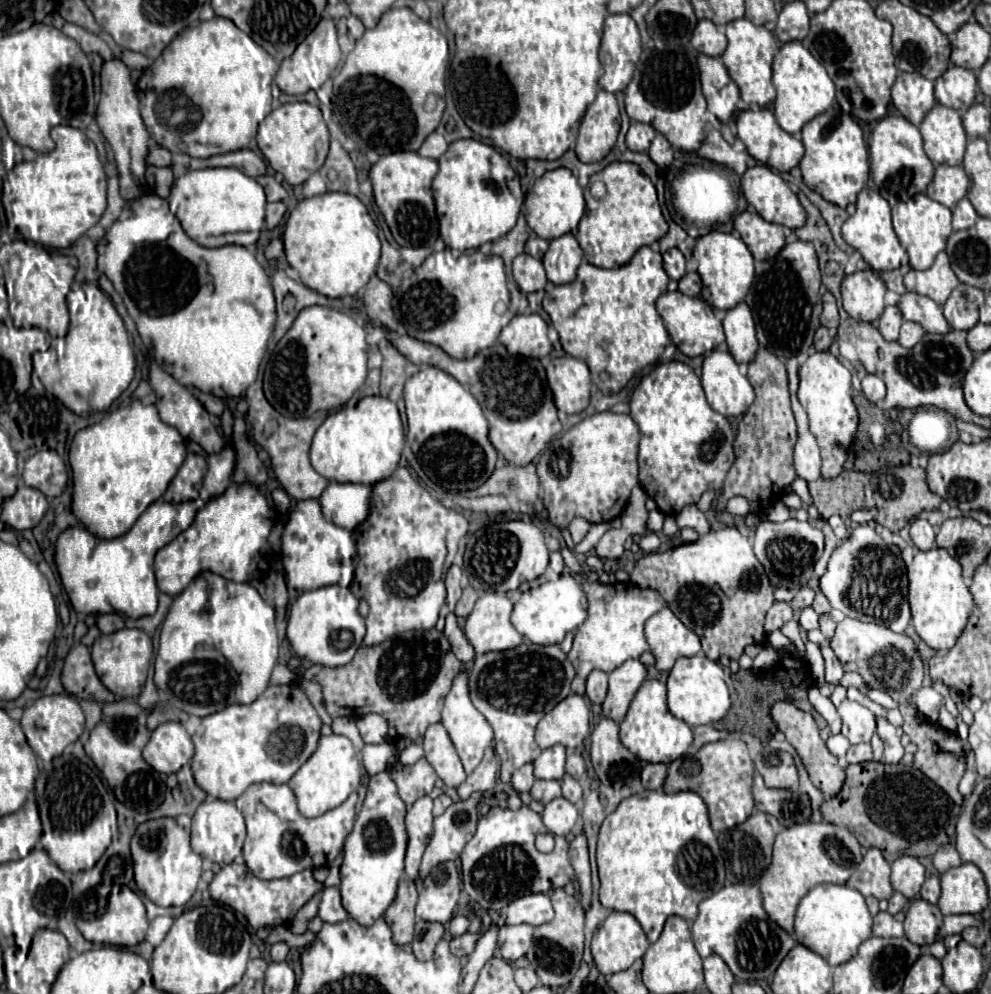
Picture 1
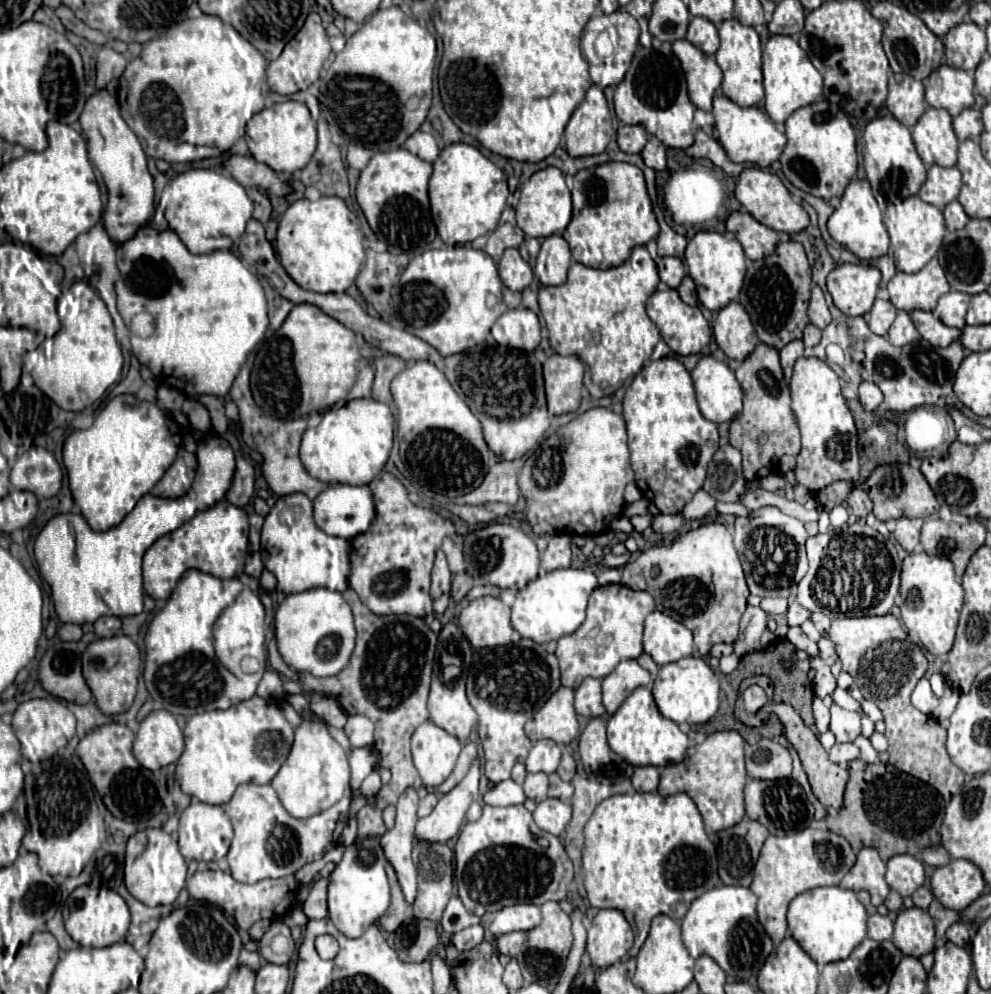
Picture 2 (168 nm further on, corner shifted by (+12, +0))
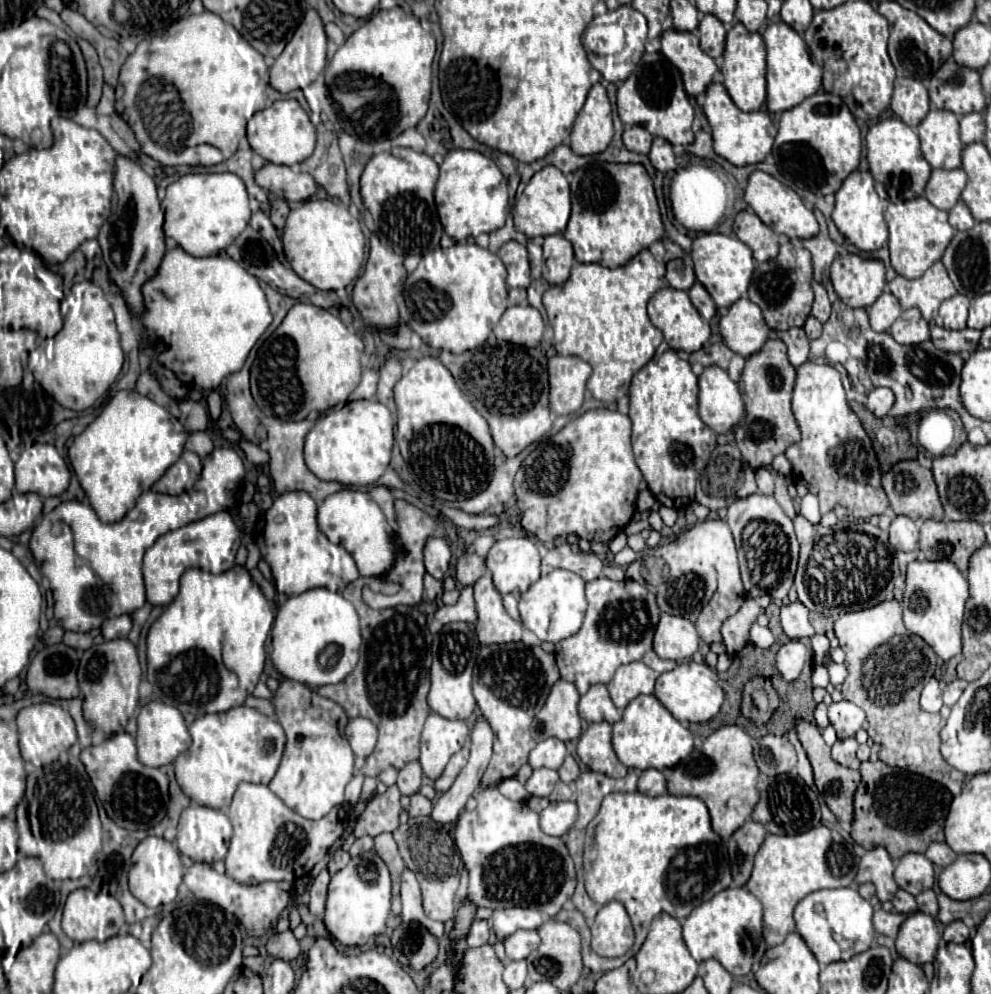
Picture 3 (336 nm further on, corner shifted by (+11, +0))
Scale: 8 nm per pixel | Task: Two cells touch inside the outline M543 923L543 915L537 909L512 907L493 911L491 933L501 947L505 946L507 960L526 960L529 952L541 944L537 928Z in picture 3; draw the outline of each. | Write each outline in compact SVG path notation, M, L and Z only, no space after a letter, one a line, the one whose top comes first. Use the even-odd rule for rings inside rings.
M512 907L494 910L490 921L491 933L494 939L495 935L497 935L497 943L499 944L502 943L505 938L510 937L513 935L513 933L516 933L516 931L537 930L537 928L539 928L542 923L543 915L541 915L537 909L523 907Z
M536 930L516 931L500 943L501 947L505 946L507 960L526 960L529 952L537 949L538 944L541 944L541 939Z

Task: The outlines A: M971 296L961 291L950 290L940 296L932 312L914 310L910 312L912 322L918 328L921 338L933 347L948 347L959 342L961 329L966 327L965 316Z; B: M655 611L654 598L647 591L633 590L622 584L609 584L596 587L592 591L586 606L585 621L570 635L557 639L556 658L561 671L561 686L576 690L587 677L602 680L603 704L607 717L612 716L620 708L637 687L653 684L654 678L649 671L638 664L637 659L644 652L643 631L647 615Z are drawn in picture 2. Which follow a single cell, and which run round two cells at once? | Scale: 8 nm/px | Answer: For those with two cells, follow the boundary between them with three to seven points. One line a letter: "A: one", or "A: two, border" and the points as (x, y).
A: two, border (932, 312), (948, 326), (957, 327), (960, 330)
B: two, border (636, 660), (633, 658), (622, 660), (602, 680)

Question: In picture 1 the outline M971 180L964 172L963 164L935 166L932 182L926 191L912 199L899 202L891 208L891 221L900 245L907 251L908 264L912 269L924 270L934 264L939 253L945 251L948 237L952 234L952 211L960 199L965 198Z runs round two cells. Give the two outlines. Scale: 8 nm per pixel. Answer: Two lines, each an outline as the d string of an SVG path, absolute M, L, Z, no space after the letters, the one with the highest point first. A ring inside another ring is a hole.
M940 164L935 166L934 178L926 188L925 194L948 208L954 208L960 199L965 198L969 186L971 180L964 172L963 164Z
M925 192L893 206L891 221L900 245L907 251L908 264L912 269L930 268L938 254L945 251L948 237L953 232L951 208L930 199Z

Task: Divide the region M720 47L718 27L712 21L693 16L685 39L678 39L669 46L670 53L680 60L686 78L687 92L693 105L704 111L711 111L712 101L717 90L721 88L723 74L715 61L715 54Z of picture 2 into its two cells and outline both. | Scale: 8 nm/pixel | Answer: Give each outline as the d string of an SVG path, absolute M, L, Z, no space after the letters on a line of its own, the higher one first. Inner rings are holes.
M700 16L691 18L685 39L711 56L715 56L720 47L717 25Z
M688 39L673 42L669 51L680 60L680 66L683 67L690 101L698 109L710 112L714 95L721 88L723 79L715 56L700 51Z

